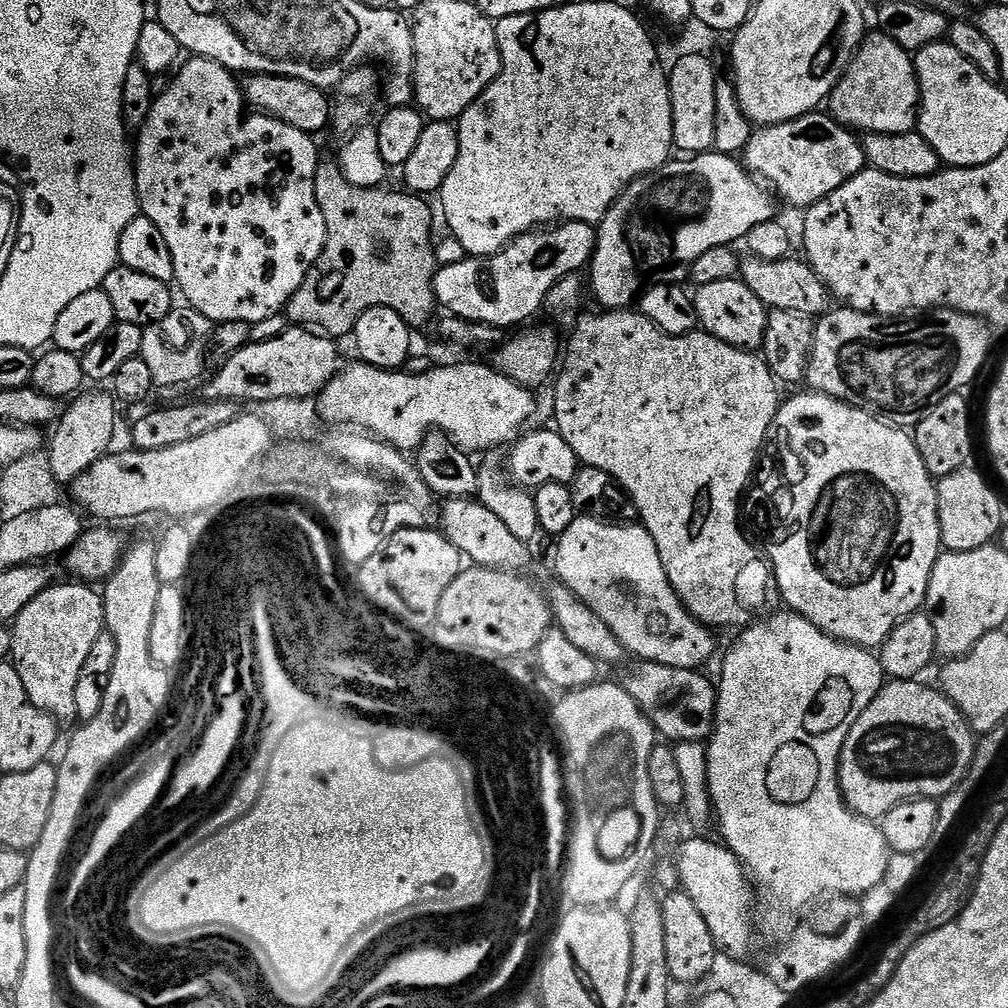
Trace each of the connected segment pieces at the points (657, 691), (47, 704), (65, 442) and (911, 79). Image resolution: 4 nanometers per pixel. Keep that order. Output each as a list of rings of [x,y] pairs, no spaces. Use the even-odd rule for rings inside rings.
[[[640,660],[625,674],[622,686],[634,698],[634,702],[642,710],[652,727],[665,741],[685,744],[686,742],[704,742],[711,737],[712,724],[716,720],[717,685],[707,680],[701,671],[695,668],[675,668],[659,664],[653,660]]]
[[[84,582],[72,584],[53,583],[38,598],[34,598],[17,615],[10,625],[12,633],[11,663],[18,670],[18,678],[22,678],[22,686],[26,686],[26,694],[30,702],[38,710],[55,716],[57,721],[77,719],[74,706],[74,690],[78,687],[78,674],[82,674],[82,666],[90,649],[99,636],[105,635],[104,598],[95,587]]]
[[[81,391],[71,401],[69,408],[63,409],[62,415],[51,429],[52,441],[47,441],[48,468],[52,471],[51,479],[57,485],[68,486],[82,473],[88,472],[94,462],[109,455],[112,439],[116,436],[116,408],[118,401],[111,391],[88,392]]]
[[[869,31],[848,65],[848,71],[828,97],[826,108],[832,119],[860,134],[913,131],[917,127],[920,111],[920,82],[913,57],[885,32]]]

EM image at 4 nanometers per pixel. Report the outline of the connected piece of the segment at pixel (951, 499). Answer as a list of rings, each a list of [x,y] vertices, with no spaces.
[[[972,466],[960,468],[949,476],[939,477],[936,493],[940,542],[947,551],[978,550],[999,537],[1002,531],[1000,523],[1004,520],[1004,508],[1000,505],[995,490],[984,481],[983,474],[975,472]]]

